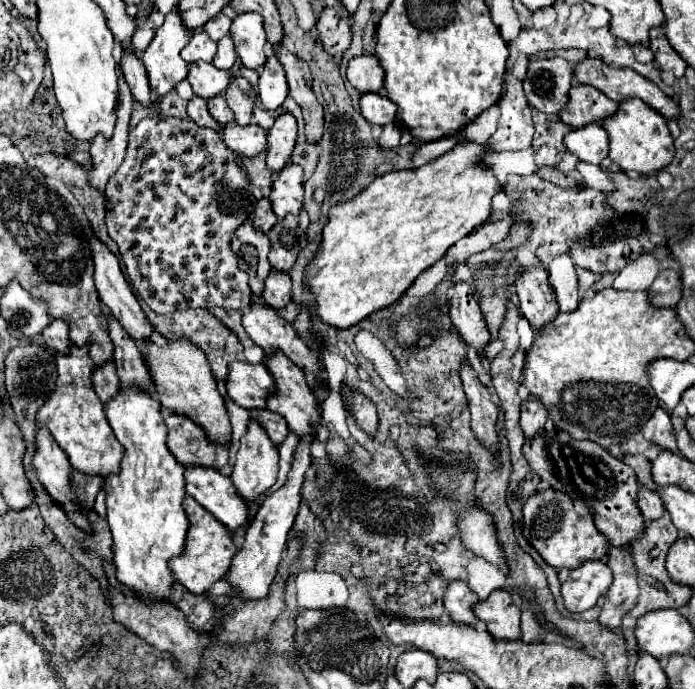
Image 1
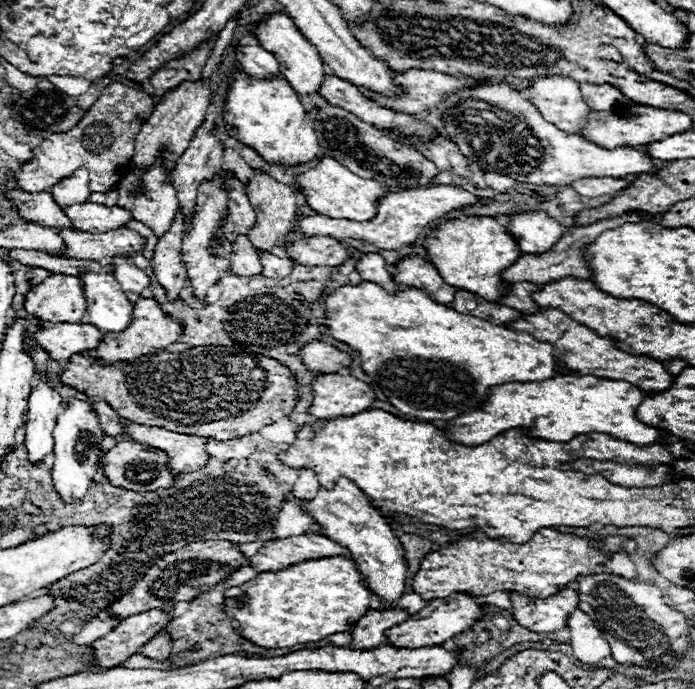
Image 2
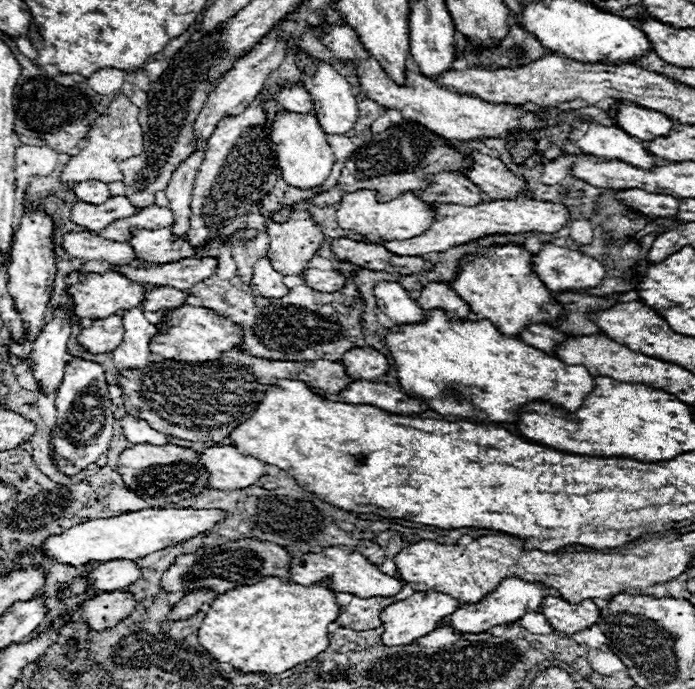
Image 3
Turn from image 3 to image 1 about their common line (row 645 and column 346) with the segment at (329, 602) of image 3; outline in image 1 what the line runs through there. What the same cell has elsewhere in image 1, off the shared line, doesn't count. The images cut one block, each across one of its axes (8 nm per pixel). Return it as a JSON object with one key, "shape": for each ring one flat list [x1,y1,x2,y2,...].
{"shape":[[458,144,422,168,378,176,358,196,330,208,320,248,304,268,304,284,316,296,316,314,324,324,344,330,364,320,370,312,390,306,420,272,438,262,452,244,468,236,490,216,490,200,502,186,490,170,478,164,482,152,484,144]]}

